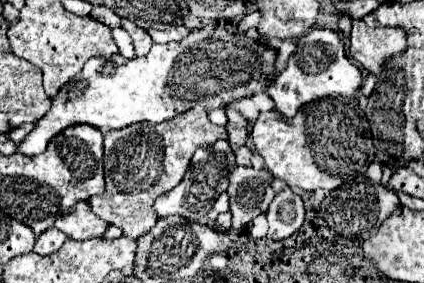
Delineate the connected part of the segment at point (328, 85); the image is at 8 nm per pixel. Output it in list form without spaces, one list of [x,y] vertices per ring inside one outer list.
[[[315,27],[303,37],[299,37],[295,45],[297,47],[289,57],[285,71],[267,89],[279,113],[283,113],[285,117],[293,117],[301,105],[331,95],[343,95],[347,99],[355,99],[355,93],[363,85],[363,75],[361,69],[349,61],[345,53],[343,35],[339,31]]]

